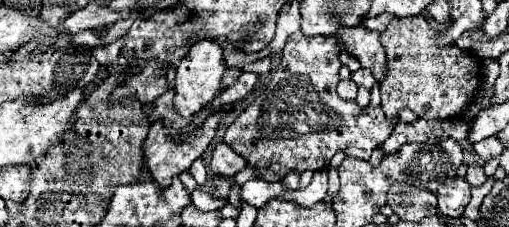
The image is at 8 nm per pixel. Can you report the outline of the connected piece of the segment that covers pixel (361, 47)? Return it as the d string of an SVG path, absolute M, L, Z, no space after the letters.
M359 24L357 28L345 28L339 30L337 36L343 44L341 48L349 50L363 68L369 68L373 76L381 82L387 76L387 60L385 60L385 50L379 42L379 32L371 32Z

